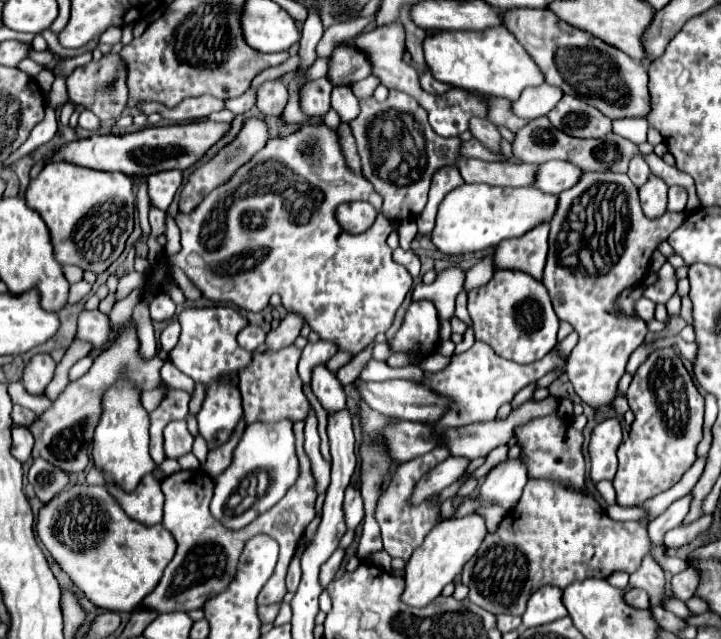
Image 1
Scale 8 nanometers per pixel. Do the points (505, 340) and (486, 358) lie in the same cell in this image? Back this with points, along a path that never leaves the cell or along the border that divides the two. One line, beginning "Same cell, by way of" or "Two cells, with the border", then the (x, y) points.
Two cells, with the border (476, 341), (488, 344), (501, 358), (512, 360), (517, 364), (527, 365), (535, 363), (553, 351)

